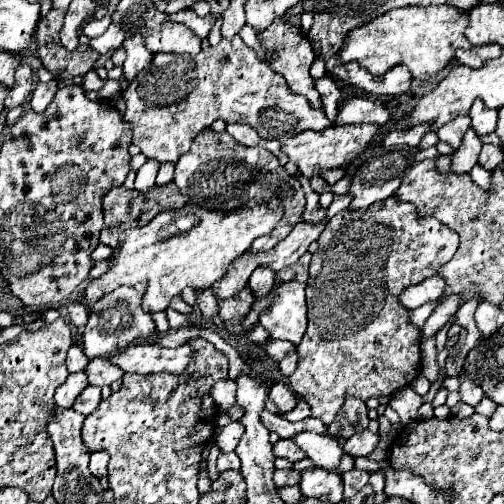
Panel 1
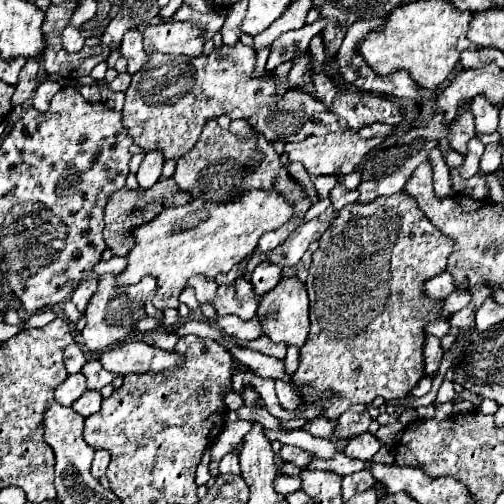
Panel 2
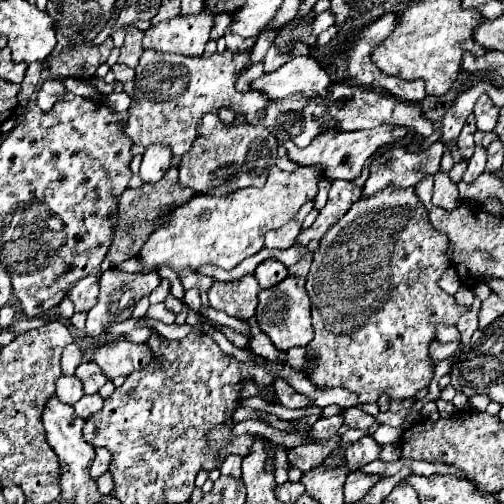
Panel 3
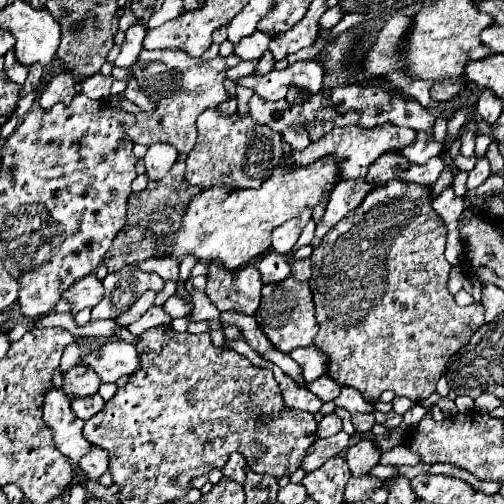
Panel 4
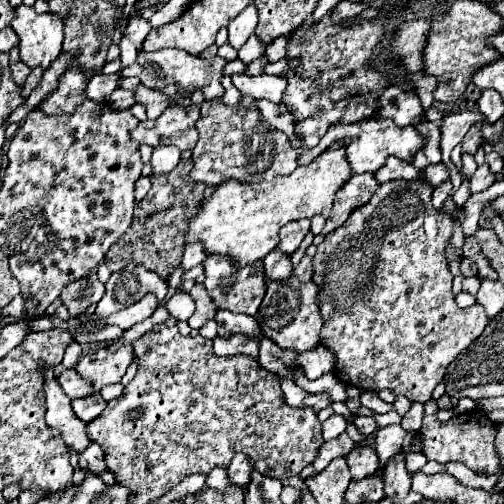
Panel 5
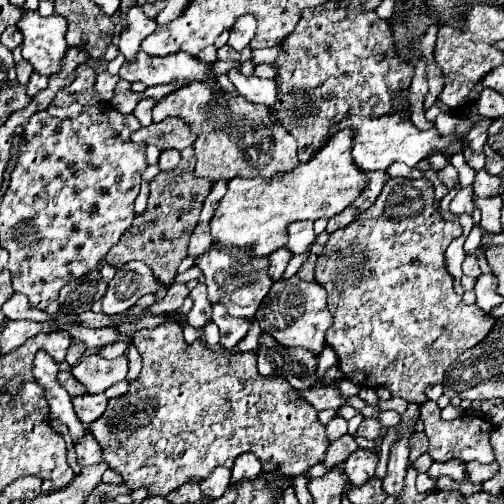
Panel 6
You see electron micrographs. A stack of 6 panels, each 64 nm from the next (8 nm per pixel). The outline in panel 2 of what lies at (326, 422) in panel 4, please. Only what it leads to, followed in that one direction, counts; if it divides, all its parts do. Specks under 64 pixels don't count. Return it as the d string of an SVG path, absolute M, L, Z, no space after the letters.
M314 418L314 420L310 420L306 426L304 426L304 430L306 432L310 432L312 436L318 436L318 438L328 438L328 440L332 440L334 438L334 430L336 430L336 420L330 420L330 418Z

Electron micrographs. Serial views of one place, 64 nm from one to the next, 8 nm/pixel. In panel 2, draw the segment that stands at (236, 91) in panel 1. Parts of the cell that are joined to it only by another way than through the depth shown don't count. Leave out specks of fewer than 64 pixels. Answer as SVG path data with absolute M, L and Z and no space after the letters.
M242 42L216 48L212 54L198 58L148 54L146 64L132 76L126 90L122 112L128 136L134 144L142 146L144 152L162 150L166 160L178 160L196 144L206 120L222 114L232 120L244 118L256 132L274 142L300 142L306 140L306 136L334 132L334 116L320 100L294 90L278 96L274 78L268 74L256 80L252 78L254 64L256 52Z

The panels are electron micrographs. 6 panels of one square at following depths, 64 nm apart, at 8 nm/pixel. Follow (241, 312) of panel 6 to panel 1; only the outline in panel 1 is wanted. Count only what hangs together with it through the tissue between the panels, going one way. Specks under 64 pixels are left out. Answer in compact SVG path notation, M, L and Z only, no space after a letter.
M244 286L236 296L232 298L224 298L224 300L218 300L218 316L222 320L232 320L234 324L240 324L244 320L244 316L252 310L252 304L254 304L254 296L252 296L252 290L248 286Z

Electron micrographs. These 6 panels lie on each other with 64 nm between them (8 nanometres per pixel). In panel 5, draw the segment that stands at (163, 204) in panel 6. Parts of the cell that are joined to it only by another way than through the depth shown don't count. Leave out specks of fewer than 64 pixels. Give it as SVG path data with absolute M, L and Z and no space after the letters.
M180 160L180 164L164 174L164 176L152 176L152 188L150 192L156 192L152 198L144 198L136 206L134 222L120 240L108 250L104 262L112 272L122 270L126 264L136 262L144 264L152 272L156 272L160 278L168 280L172 268L182 264L184 256L184 232L188 232L188 218L192 218L192 212L200 208L200 200L204 200L206 184L196 184L190 178L192 160Z

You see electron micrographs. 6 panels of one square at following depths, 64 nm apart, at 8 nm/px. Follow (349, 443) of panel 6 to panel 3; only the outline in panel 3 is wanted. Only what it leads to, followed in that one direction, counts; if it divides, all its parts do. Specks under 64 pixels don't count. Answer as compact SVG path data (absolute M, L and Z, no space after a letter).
M342 434L332 436L332 440L318 440L318 442L312 440L308 444L302 444L302 446L288 450L288 460L296 468L308 472L308 470L320 466L324 462L324 458L332 456L340 448L340 444L342 444Z

